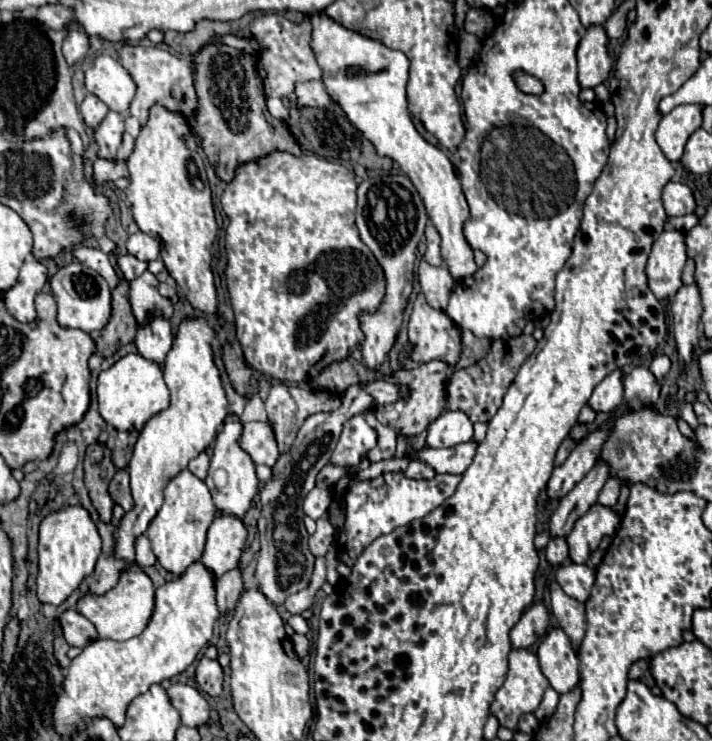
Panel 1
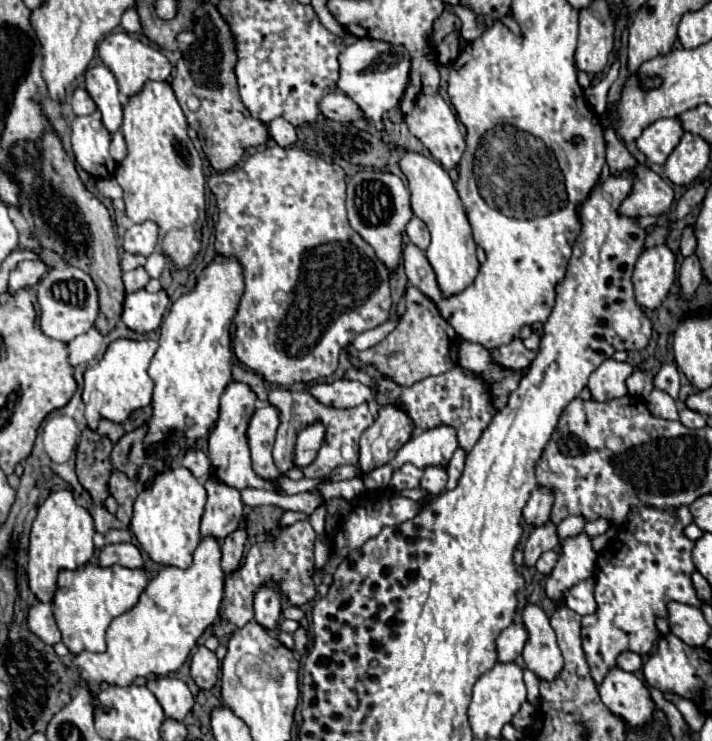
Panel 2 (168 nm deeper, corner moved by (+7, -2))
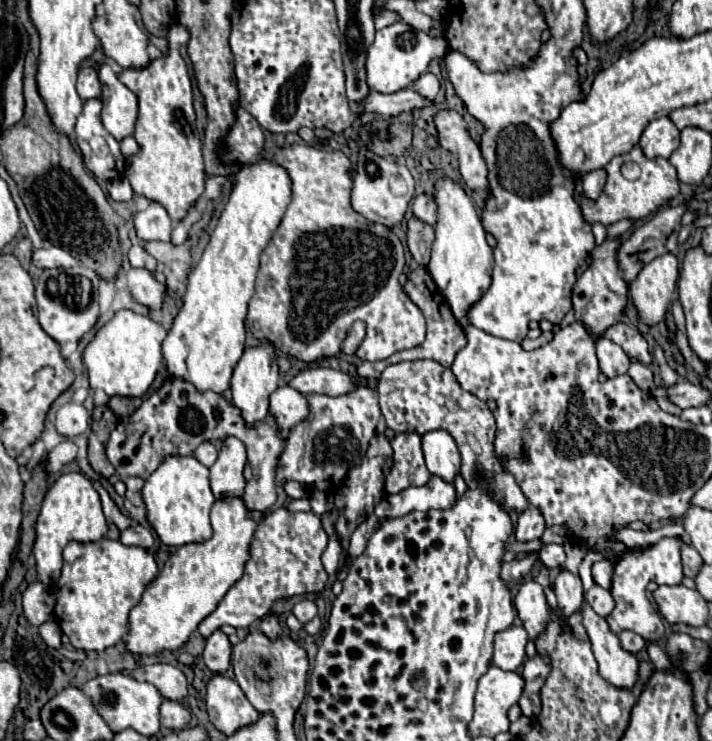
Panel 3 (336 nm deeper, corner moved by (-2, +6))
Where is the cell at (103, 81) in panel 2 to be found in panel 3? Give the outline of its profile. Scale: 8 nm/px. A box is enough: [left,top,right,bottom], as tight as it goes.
[98,64,138,140]

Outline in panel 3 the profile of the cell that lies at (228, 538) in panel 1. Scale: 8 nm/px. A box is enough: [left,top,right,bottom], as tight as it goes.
[210,436,248,500]

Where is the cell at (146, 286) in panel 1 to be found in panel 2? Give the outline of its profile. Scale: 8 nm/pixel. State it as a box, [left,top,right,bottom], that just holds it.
[123,266,149,292]

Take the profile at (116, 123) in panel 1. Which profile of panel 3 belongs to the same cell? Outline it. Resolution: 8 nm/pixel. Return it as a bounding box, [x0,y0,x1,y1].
[76,100,126,180]

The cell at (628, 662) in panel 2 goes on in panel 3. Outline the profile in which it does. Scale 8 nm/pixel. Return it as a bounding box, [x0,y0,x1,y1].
[620,630,646,654]

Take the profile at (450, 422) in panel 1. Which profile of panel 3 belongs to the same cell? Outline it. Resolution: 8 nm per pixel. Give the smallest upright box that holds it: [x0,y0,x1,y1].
[422,430,460,482]

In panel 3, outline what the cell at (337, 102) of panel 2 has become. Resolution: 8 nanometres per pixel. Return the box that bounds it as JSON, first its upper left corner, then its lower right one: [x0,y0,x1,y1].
[358,88,432,118]

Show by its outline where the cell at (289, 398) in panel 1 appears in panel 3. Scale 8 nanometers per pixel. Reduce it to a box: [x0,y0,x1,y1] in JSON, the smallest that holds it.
[276,386,382,494]

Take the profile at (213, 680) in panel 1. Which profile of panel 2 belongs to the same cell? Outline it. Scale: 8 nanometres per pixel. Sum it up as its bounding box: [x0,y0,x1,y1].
[191,646,219,690]

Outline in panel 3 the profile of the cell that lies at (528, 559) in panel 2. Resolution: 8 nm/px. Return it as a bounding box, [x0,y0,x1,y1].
[502,552,538,582]

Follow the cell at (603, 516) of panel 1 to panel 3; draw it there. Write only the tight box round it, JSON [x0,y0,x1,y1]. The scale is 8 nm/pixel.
[554,568,584,616]

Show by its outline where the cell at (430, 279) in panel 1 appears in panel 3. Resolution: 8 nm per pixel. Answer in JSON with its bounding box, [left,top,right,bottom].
[406,218,434,266]

